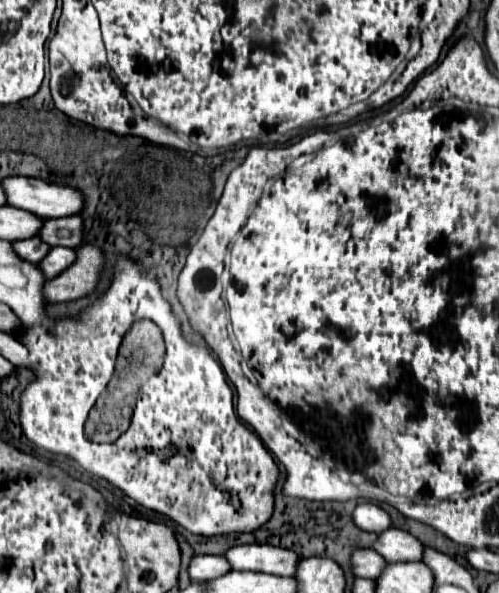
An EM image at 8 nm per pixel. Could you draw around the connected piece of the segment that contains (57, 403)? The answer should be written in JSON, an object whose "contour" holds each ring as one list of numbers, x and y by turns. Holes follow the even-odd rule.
{"contour":[[119,258,113,286,79,318,59,320,53,332,25,326,17,340,27,346,39,366,35,372,35,382,31,382,21,396,21,428,25,436,39,448,55,454,73,456,85,472,109,480,137,504,169,516,193,534,217,536,231,532,253,532,271,518,275,502,273,490,279,480,279,468,275,460,271,458,263,442,249,428,245,428,235,414,233,390,229,388,225,374,217,360,211,356,209,348,187,344,187,340,181,336,181,328,171,312,171,306,161,296,155,276,145,272,141,264],[141,318,153,320,163,332,167,346,163,368,159,370,159,374,153,376,153,380,147,382,145,388,141,388,141,400,137,400,135,414,127,432,119,436,113,444,93,444,85,438,83,424,101,390,105,390,113,376,117,350,125,332,131,328,133,322]]}

